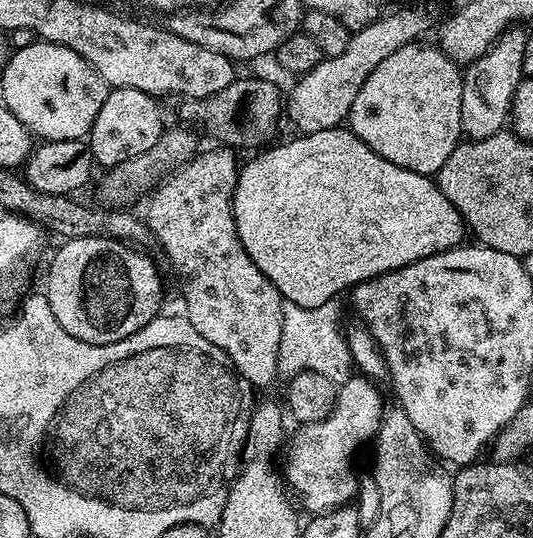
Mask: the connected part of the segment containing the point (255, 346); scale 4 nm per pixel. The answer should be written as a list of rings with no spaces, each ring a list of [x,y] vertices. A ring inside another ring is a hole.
[[[227,148],[200,151],[193,159],[172,173],[153,194],[145,221],[153,233],[156,243],[161,244],[166,256],[173,263],[181,279],[181,292],[185,295],[184,315],[195,326],[211,346],[219,346],[227,355],[242,381],[265,388],[279,376],[277,355],[283,334],[283,310],[285,304],[279,290],[251,262],[251,258],[239,242],[238,231],[233,218],[233,196],[238,182],[239,162]]]

